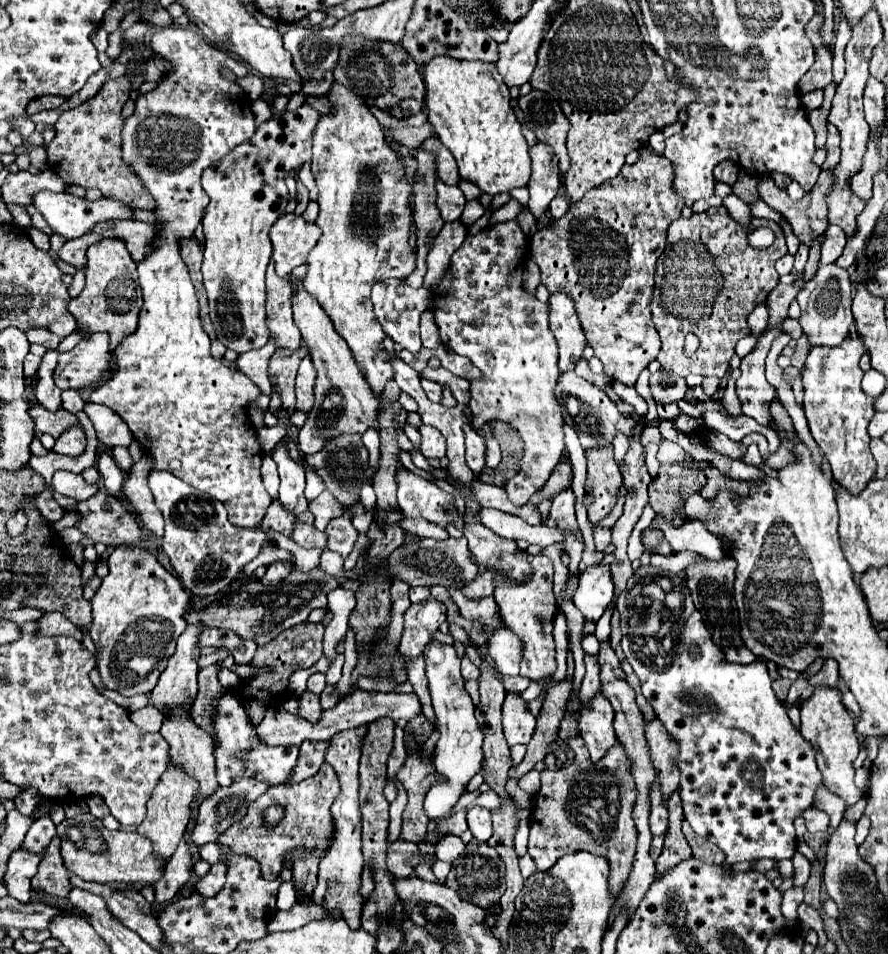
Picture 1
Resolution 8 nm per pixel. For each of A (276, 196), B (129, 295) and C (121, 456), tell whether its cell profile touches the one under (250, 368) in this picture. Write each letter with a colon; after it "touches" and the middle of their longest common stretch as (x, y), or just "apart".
A: touches (255, 348)
B: apart
C: apart

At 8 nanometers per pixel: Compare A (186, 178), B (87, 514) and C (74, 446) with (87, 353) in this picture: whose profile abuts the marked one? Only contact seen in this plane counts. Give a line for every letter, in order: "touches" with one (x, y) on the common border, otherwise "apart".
A: touches (111, 374)
B: apart
C: apart

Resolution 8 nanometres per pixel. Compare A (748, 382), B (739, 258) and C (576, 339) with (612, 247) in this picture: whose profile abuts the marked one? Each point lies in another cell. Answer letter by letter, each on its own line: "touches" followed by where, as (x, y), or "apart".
A: apart
B: touches (654, 285)
C: touches (576, 311)

